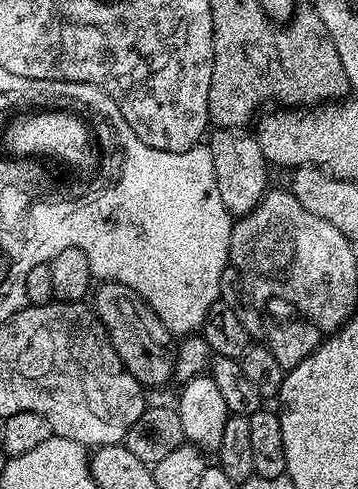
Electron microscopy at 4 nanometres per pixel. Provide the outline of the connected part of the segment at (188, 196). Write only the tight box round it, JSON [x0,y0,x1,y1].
[112,128,233,334]

